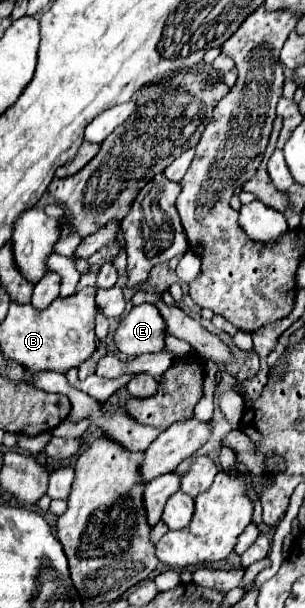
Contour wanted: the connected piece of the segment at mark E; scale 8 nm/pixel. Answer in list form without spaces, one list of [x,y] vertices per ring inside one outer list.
[[[134,306],[114,332],[114,342],[122,354],[136,358],[146,352],[162,352],[166,324],[156,306]]]

